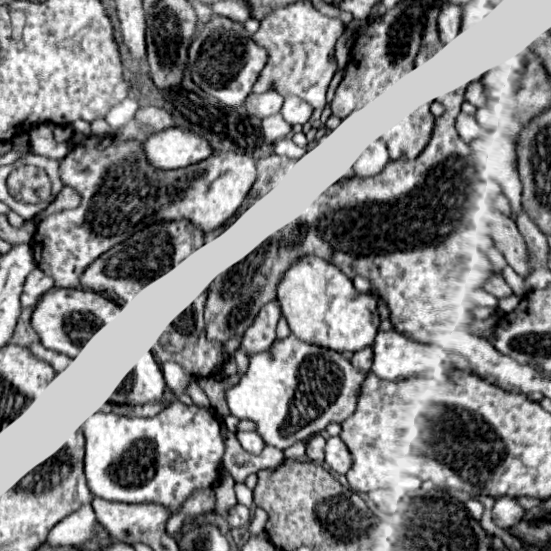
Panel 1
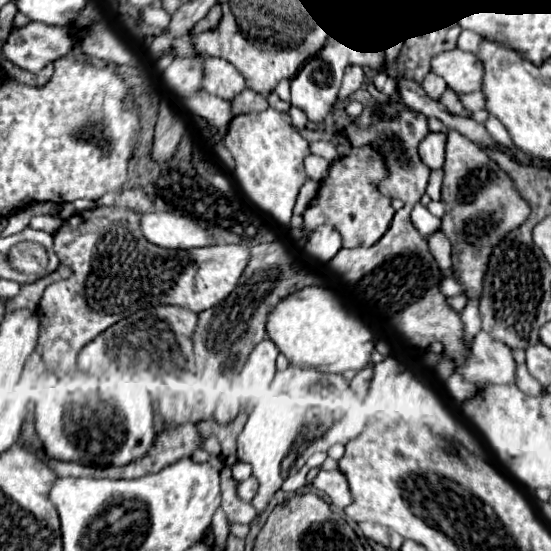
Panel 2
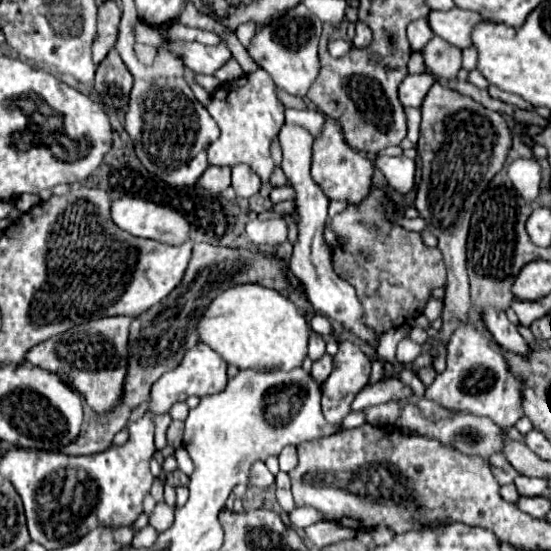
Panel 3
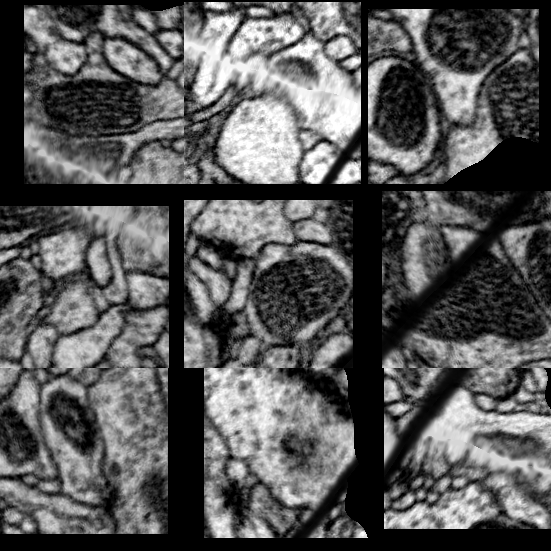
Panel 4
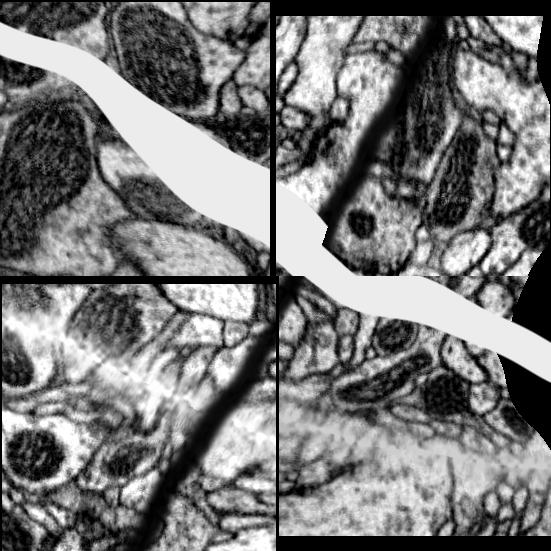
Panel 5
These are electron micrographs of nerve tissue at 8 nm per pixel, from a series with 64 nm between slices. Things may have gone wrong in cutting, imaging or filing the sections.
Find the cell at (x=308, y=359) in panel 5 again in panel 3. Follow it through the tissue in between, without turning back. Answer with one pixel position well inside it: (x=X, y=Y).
(x=310, y=261)

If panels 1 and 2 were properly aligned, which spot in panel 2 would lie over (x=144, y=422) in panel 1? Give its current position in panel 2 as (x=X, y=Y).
(x=133, y=487)

